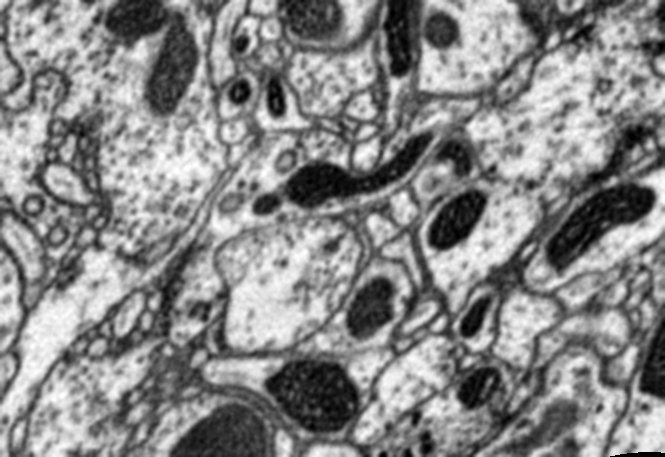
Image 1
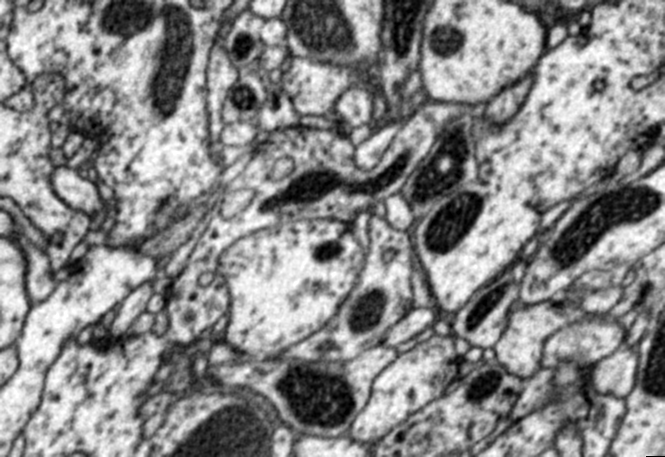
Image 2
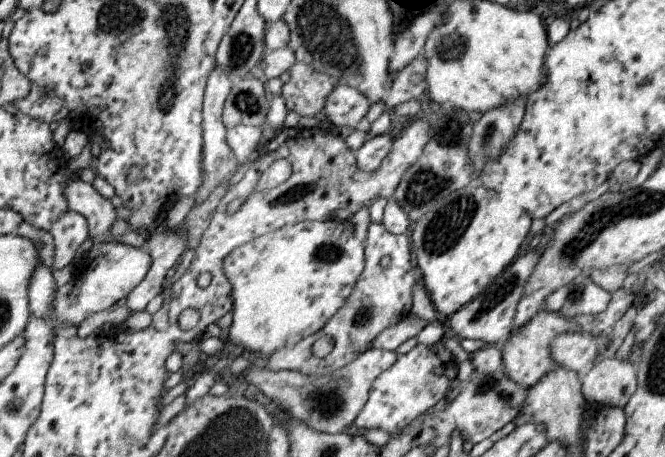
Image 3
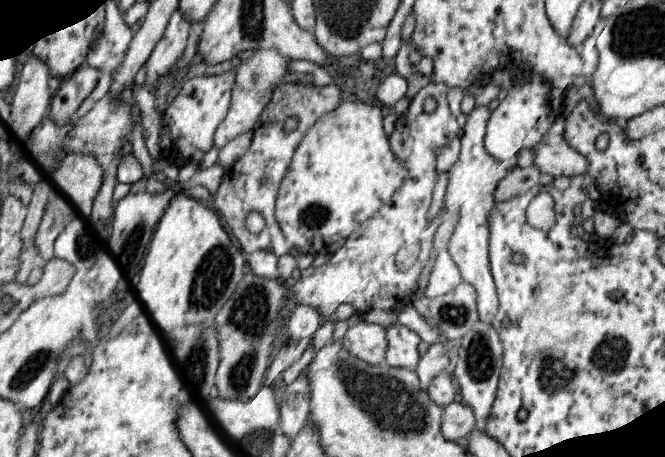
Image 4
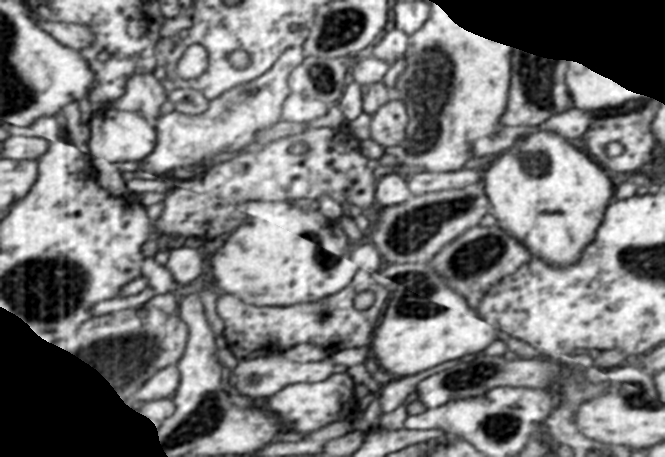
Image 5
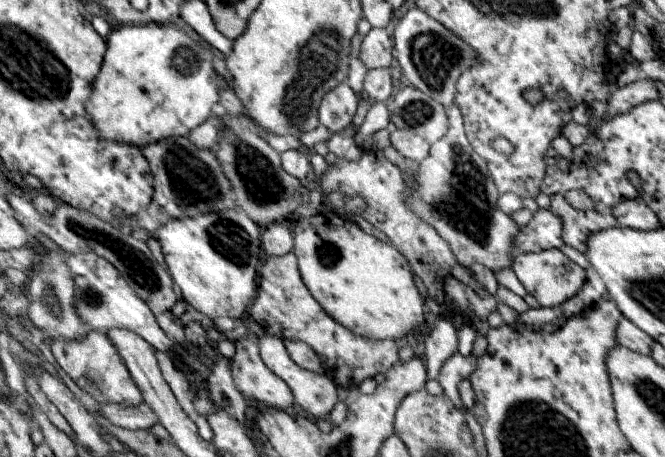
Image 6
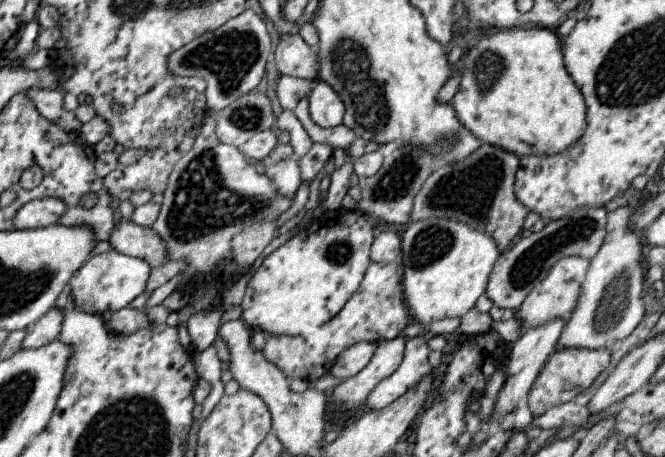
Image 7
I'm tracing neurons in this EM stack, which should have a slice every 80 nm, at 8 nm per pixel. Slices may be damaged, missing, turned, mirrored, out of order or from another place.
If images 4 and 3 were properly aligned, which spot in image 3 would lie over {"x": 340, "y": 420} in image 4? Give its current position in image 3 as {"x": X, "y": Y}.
{"x": 382, "y": 45}

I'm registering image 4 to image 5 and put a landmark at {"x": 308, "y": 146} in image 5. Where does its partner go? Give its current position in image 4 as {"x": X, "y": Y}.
{"x": 404, "y": 260}

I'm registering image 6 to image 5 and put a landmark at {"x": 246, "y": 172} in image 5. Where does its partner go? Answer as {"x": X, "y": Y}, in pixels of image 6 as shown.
{"x": 424, "y": 229}

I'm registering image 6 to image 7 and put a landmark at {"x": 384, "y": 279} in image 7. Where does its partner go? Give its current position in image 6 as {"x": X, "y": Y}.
{"x": 280, "y": 279}

